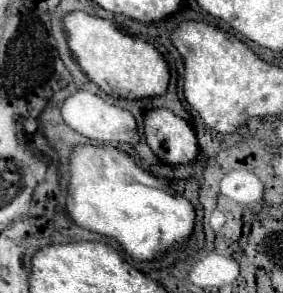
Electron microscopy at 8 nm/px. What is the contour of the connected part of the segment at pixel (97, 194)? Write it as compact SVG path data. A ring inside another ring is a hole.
M74 145L68 159L70 185L66 209L72 221L88 231L116 239L136 261L150 261L174 243L184 243L194 229L194 207L166 179L142 171L120 149Z

